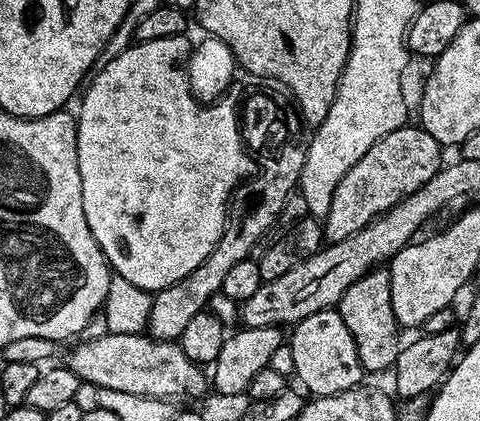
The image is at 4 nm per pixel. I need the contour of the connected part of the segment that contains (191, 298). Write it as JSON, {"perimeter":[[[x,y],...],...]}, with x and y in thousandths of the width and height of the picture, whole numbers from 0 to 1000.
{"perimeter":[[[485,532],[485,542],[469,542],[460,549],[452,584],[440,594],[440,603],[431,603],[431,613],[423,613],[423,622],[415,622],[415,632],[406,632],[406,641],[398,641],[398,651],[390,651],[390,660],[338,684],[317,705],[319,724],[313,732],[306,789],[319,805],[375,810],[381,781],[398,767],[398,755],[429,739],[435,729],[435,710],[458,694],[465,667],[473,663],[473,648],[496,622],[525,610],[529,589],[515,589],[506,584],[506,575],[498,575],[498,551],[494,551],[498,534]]]}

